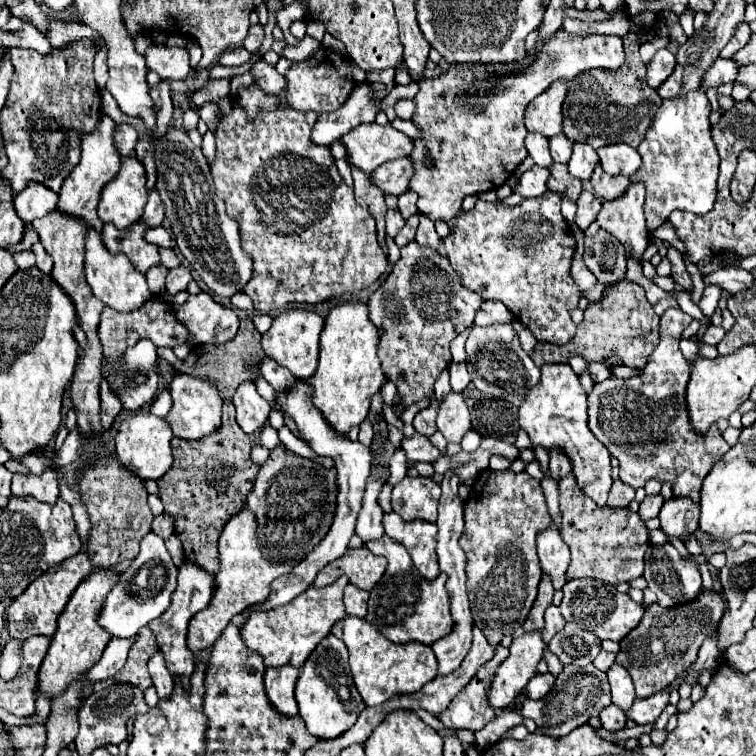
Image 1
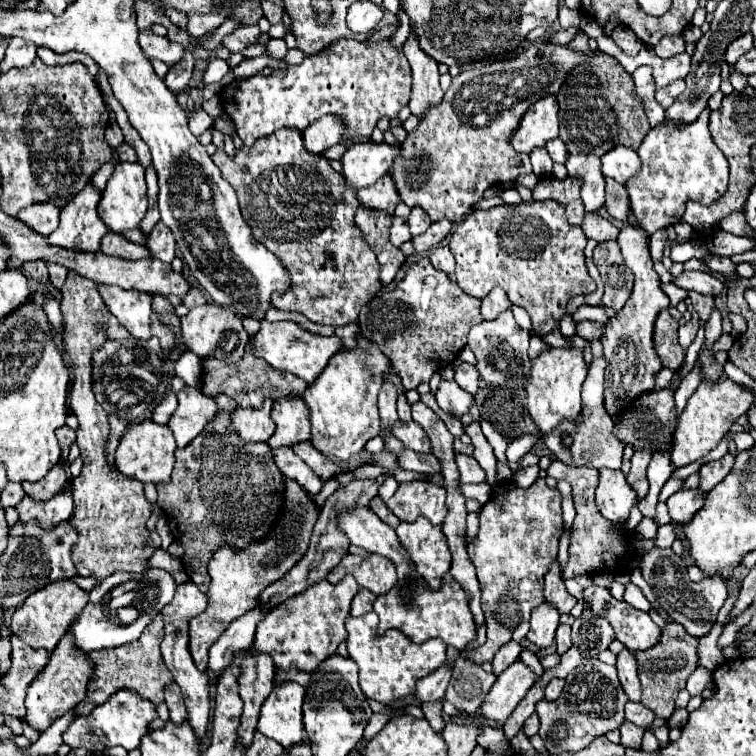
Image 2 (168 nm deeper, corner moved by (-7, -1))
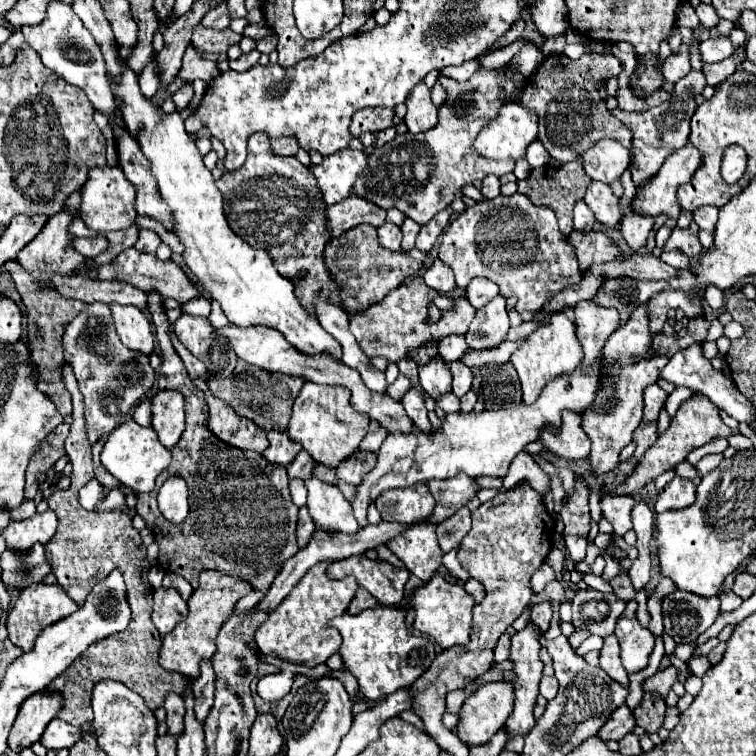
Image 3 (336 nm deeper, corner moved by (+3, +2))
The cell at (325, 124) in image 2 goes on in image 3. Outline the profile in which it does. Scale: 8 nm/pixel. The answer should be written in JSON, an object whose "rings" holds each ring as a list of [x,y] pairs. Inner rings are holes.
{"rings":[[[280,137],[272,139],[272,151],[276,155],[296,155],[300,149],[300,143],[296,143],[296,137]]]}

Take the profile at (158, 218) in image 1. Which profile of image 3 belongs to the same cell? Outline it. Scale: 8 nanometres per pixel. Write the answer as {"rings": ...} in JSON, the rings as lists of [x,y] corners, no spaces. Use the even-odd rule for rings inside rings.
{"rings":[[[142,229],[140,231],[140,237],[138,237],[138,241],[136,241],[136,249],[138,251],[144,251],[144,253],[156,253],[156,249],[160,247],[160,243],[162,243],[162,239],[154,233],[154,231],[150,231],[150,229]]]}

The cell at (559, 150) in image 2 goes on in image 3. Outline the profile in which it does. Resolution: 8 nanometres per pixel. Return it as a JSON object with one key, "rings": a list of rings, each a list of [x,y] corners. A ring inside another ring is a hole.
{"rings":[[[534,141],[526,149],[526,161],[530,163],[530,167],[544,167],[544,165],[548,165],[550,155],[548,155],[548,151],[544,151],[544,145],[540,141]]]}

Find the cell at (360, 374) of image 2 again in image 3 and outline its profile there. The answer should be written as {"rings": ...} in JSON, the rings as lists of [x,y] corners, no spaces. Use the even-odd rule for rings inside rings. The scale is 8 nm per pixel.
{"rings":[[[306,381],[300,395],[296,397],[288,433],[292,439],[300,441],[302,447],[320,463],[326,467],[338,467],[352,451],[358,449],[358,443],[368,433],[368,415],[358,413],[348,403],[350,395],[344,391],[344,387],[330,387],[330,385],[318,385],[312,381]]]}

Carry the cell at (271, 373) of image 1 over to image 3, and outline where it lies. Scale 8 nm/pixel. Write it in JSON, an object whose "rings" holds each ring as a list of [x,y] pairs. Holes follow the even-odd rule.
{"rings":[[[268,431],[268,441],[270,441],[270,447],[264,451],[264,457],[280,465],[290,465],[296,453],[302,449],[300,443],[290,439],[288,431]]]}

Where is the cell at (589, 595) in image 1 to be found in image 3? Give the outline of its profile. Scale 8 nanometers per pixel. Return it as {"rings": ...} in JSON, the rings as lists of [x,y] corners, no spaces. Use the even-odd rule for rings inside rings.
{"rings":[[[630,601],[624,615],[616,621],[614,635],[622,647],[622,665],[628,673],[638,673],[648,665],[654,635],[636,619],[636,601]]]}

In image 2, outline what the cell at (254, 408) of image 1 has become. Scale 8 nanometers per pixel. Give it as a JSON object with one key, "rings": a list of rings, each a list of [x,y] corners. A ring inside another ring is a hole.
{"rings":[[[264,400],[262,408],[236,408],[230,414],[232,426],[246,442],[268,442],[276,430],[274,420],[270,418],[270,410],[270,400]]]}

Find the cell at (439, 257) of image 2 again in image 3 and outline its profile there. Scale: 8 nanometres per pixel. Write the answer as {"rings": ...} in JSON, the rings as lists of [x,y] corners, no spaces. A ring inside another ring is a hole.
{"rings":[[[436,259],[436,261],[426,269],[424,281],[426,281],[428,287],[436,289],[436,291],[442,293],[442,295],[448,295],[448,293],[456,287],[452,269],[450,269],[444,261],[440,261],[440,259]]]}

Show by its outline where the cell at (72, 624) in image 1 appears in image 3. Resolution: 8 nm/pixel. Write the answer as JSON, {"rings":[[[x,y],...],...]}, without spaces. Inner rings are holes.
{"rings":[[[44,689],[40,693],[42,695],[32,695],[32,699],[26,699],[20,715],[16,717],[16,723],[8,737],[8,745],[14,751],[30,747],[34,741],[38,741],[44,733],[44,727],[48,727],[48,723],[58,715],[60,707],[64,705],[64,699],[60,699],[56,691]]]}

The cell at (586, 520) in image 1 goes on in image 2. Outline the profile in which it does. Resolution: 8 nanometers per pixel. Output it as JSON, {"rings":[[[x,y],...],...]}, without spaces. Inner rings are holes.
{"rings":[[[558,460],[552,462],[552,466],[546,470],[548,476],[556,480],[568,480],[572,486],[572,502],[576,508],[576,518],[570,530],[570,560],[564,570],[566,578],[578,576],[578,574],[590,574],[590,572],[600,572],[600,570],[616,570],[616,568],[626,568],[634,558],[638,558],[636,548],[634,548],[634,534],[626,534],[622,528],[624,526],[614,526],[606,522],[606,518],[600,514],[596,508],[594,500],[594,490],[598,486],[600,474],[596,468],[586,468],[586,466],[566,466]]]}

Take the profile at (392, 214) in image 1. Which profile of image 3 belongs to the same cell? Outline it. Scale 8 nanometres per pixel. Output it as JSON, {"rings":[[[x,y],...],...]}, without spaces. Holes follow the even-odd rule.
{"rings":[[[386,221],[384,225],[378,227],[378,241],[382,247],[390,251],[400,251],[400,241],[402,241],[402,231],[398,225]]]}

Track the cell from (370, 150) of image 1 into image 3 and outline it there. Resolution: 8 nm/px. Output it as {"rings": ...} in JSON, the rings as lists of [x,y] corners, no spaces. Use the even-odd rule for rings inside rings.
{"rings":[[[344,149],[324,157],[320,165],[310,165],[310,171],[318,179],[326,205],[332,205],[350,195],[352,183],[364,167],[368,167],[368,155],[364,151]]]}

